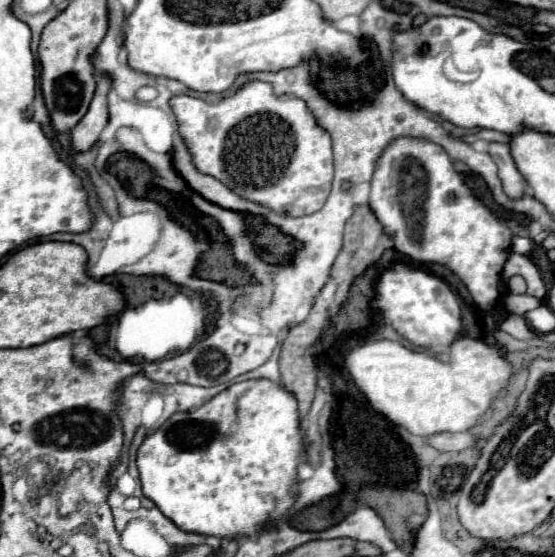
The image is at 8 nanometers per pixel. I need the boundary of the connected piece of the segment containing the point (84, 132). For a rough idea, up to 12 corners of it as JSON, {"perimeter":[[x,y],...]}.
{"perimeter":[[109,78],[97,84],[85,118],[71,130],[71,150],[97,144],[109,122]]}

